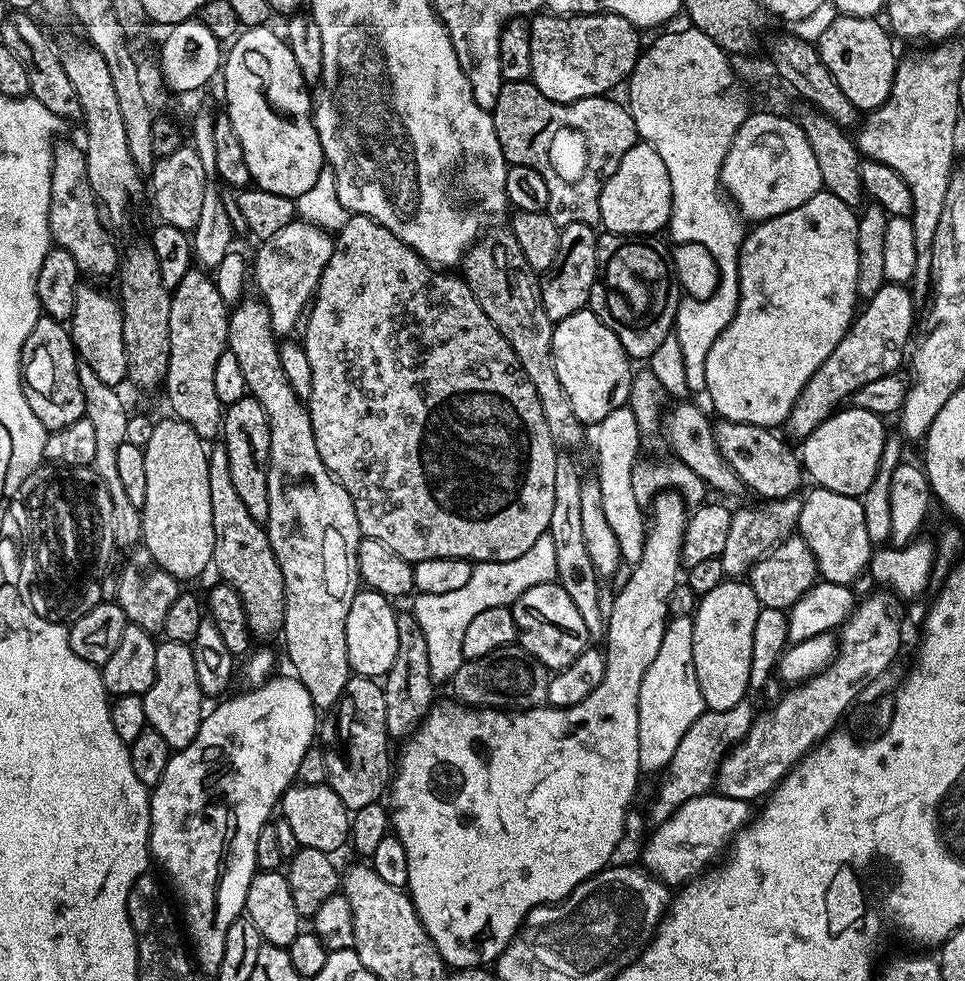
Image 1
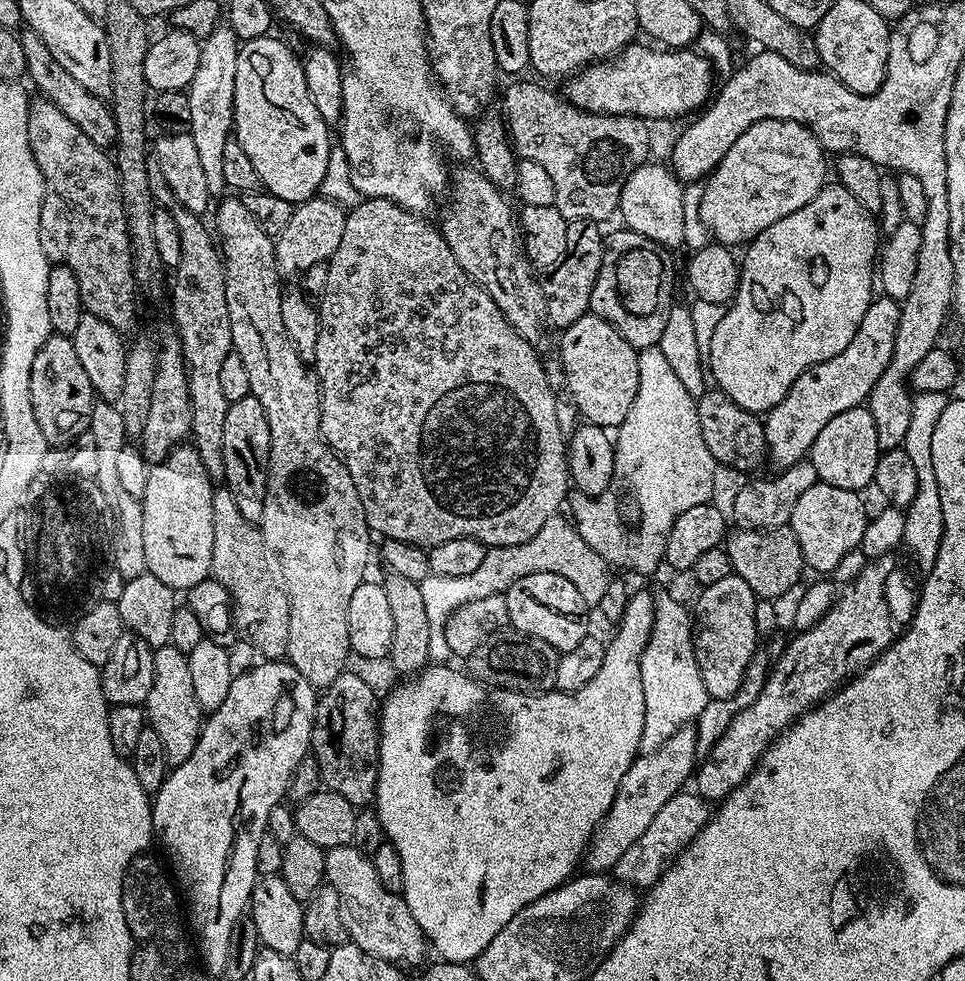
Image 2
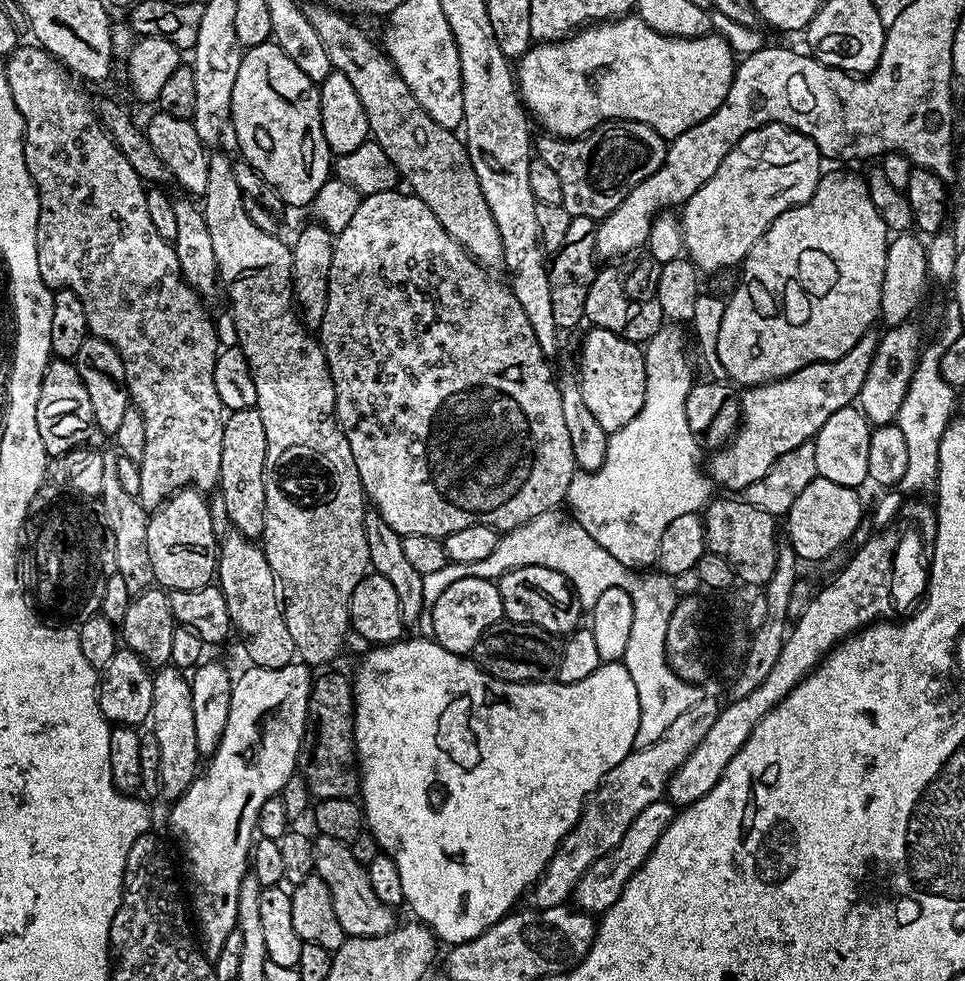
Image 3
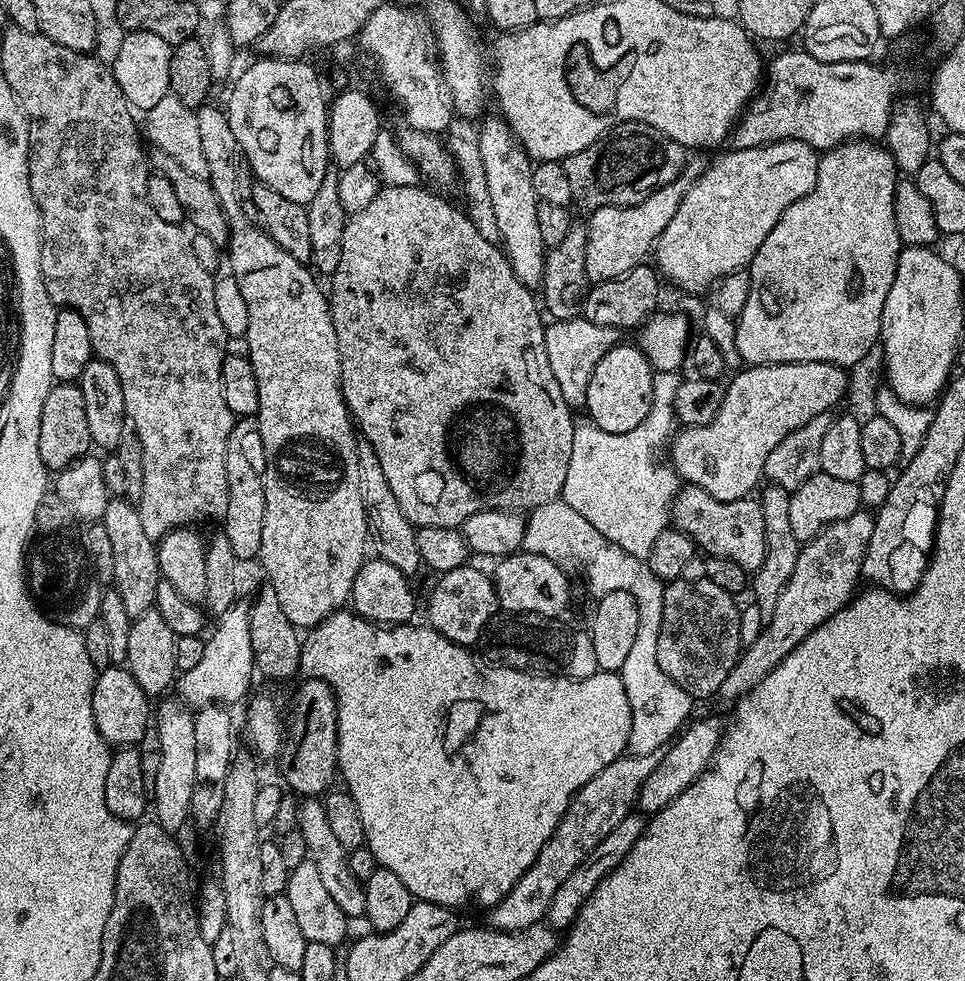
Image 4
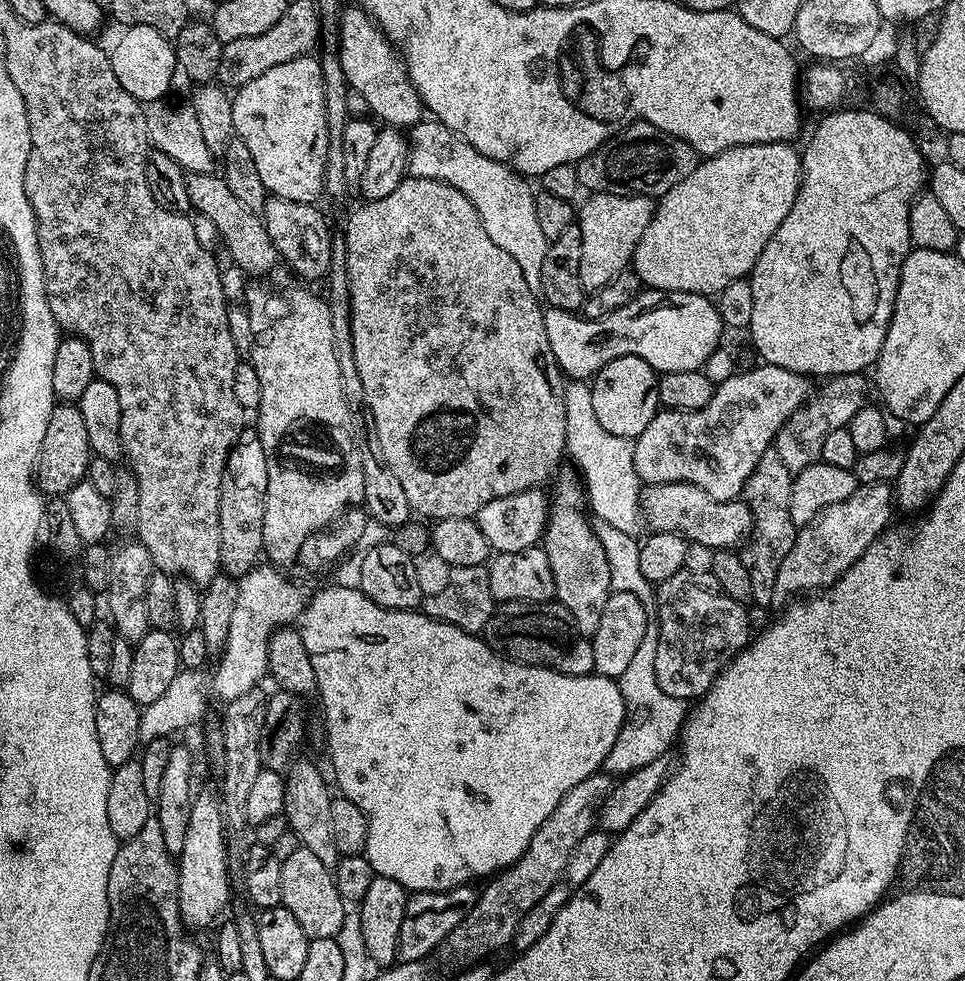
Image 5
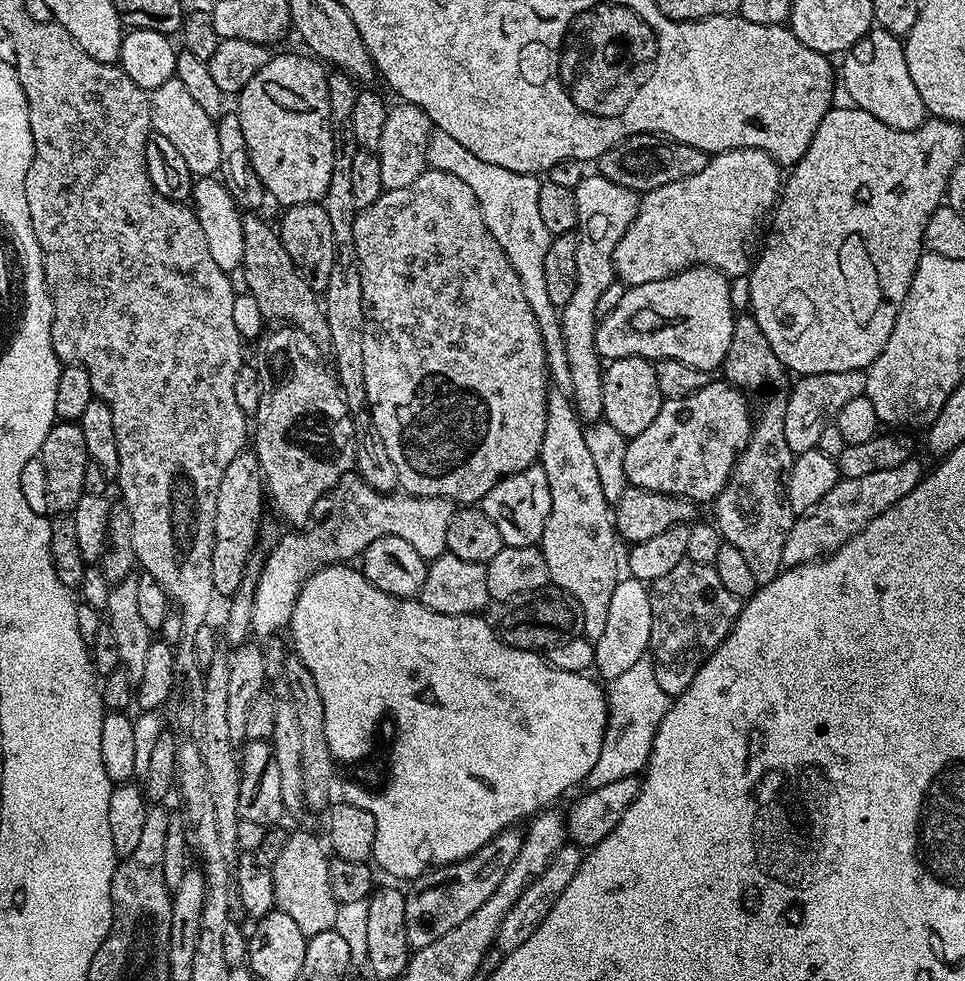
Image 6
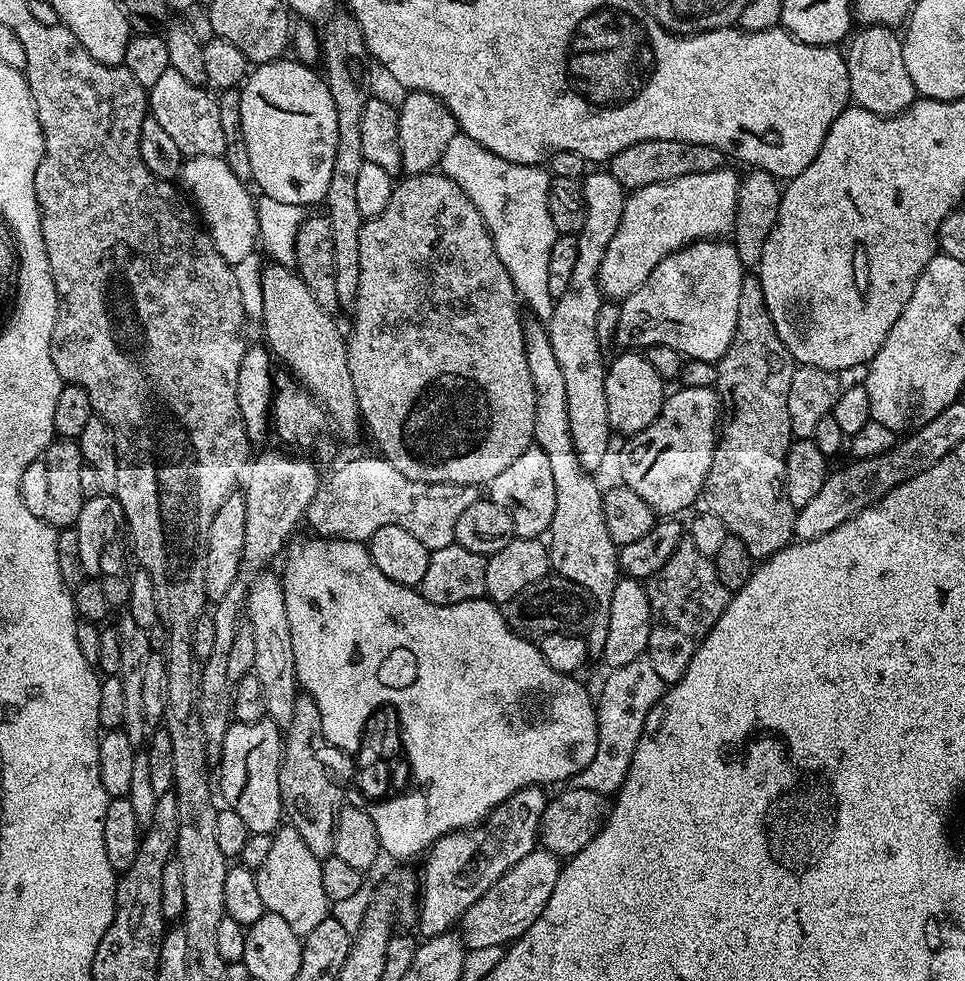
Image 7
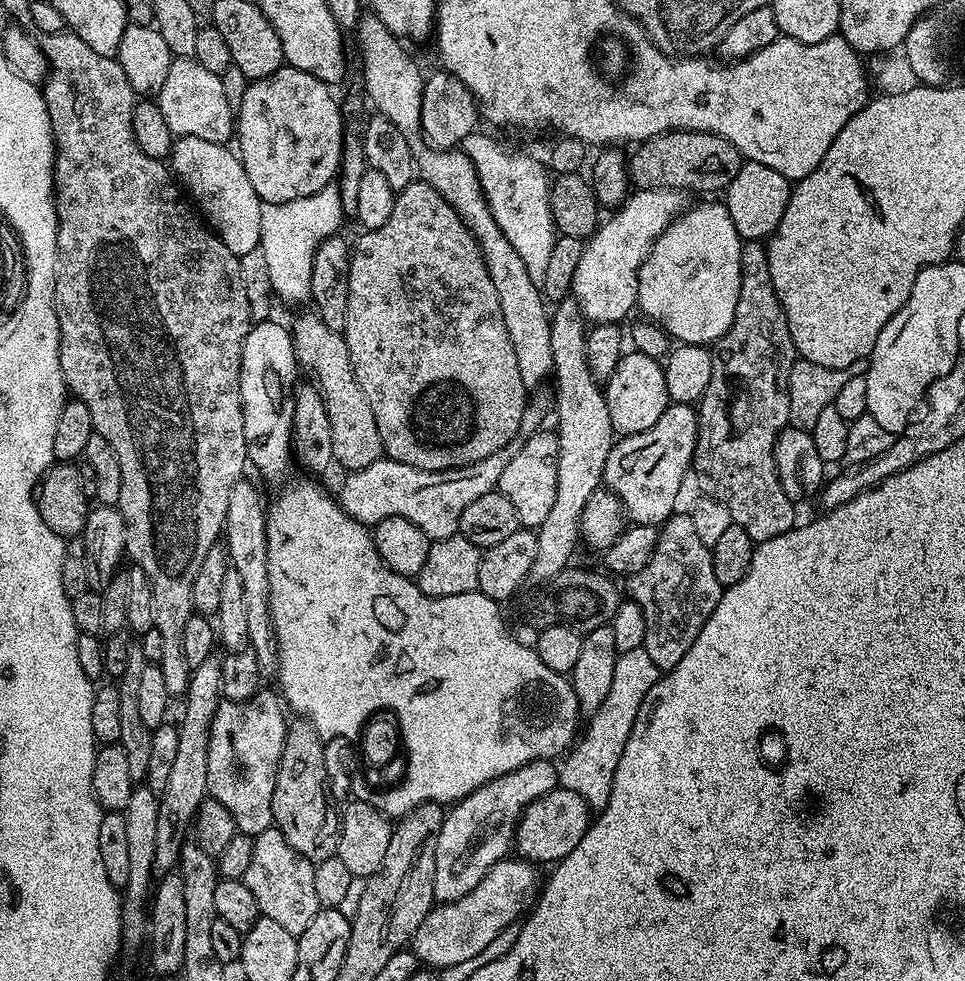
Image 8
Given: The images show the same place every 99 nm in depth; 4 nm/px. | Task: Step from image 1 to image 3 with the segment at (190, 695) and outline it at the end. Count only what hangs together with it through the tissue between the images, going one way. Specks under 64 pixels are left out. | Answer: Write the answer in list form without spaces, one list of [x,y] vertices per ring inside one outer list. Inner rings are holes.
[[[165,666],[155,669],[152,685],[154,686],[154,702],[150,706],[150,730],[154,734],[154,738],[158,738],[159,795],[161,797],[165,796],[165,801],[171,802],[177,800],[196,781],[197,775],[202,768],[202,757],[198,750],[198,734],[194,731],[194,706],[190,703],[192,682],[181,669],[175,666]]]

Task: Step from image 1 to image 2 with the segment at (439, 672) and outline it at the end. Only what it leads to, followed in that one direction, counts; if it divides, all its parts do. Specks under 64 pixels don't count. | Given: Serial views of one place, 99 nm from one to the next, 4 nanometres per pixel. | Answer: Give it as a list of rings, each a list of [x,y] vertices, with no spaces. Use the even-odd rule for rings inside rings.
[[[560,514],[551,516],[546,526],[542,526],[542,530],[538,530],[538,534],[530,538],[530,542],[522,542],[518,546],[505,548],[488,548],[486,558],[482,558],[478,570],[473,570],[470,574],[462,574],[462,578],[446,578],[430,574],[419,584],[422,599],[426,605],[426,619],[430,622],[429,661],[444,662],[452,656],[450,646],[446,646],[444,627],[450,614],[454,614],[454,610],[478,598],[499,596],[507,592],[510,586],[514,586],[518,578],[526,578],[526,574],[549,572],[562,574],[562,578],[571,580],[576,580],[578,576],[581,592],[592,598],[599,598],[603,594],[610,581],[609,569],[604,559],[585,542],[582,534],[578,534],[575,523],[568,518],[563,520],[562,517],[563,515]],[[576,568],[580,568],[580,576],[576,573]]]

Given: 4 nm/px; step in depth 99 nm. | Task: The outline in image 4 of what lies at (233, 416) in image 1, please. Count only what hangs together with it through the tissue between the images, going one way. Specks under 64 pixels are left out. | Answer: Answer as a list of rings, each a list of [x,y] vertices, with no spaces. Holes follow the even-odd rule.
[[[240,418],[233,423],[232,433],[226,442],[226,486],[228,501],[222,530],[230,538],[231,549],[240,562],[255,561],[262,546],[262,518],[266,518],[266,490],[263,489],[266,454],[263,453],[262,434],[257,421]]]

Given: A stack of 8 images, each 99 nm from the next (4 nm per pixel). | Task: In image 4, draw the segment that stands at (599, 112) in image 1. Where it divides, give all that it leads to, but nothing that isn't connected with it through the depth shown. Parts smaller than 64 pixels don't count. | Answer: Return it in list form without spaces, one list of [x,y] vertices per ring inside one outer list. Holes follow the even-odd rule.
[[[625,120],[607,134],[601,135],[586,150],[562,161],[566,179],[570,181],[573,201],[585,210],[606,206],[634,206],[662,186],[674,182],[689,163],[689,153],[674,138],[654,130],[654,126],[637,120]]]

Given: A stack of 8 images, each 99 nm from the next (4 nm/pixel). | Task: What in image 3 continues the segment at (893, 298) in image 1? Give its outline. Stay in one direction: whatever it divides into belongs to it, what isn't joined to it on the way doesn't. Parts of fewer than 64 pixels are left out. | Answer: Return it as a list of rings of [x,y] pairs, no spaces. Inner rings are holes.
[[[870,330],[842,358],[808,364],[780,380],[768,384],[754,384],[740,396],[740,427],[723,446],[707,457],[706,471],[713,485],[725,484],[729,493],[740,494],[749,488],[782,454],[788,454],[802,444],[809,443],[826,426],[830,414],[849,407],[859,397],[866,370],[874,358],[877,333]]]

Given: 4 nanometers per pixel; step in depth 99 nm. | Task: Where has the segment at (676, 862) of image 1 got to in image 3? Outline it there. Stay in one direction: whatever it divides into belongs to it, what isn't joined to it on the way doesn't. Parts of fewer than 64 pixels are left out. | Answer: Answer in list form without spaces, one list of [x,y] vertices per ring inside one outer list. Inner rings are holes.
[[[661,798],[658,802],[650,802],[650,806],[646,806],[646,810],[642,810],[642,814],[634,818],[634,822],[630,822],[630,830],[622,834],[622,842],[618,842],[618,846],[610,850],[610,854],[598,858],[598,862],[594,862],[588,867],[586,874],[582,874],[582,878],[572,890],[571,903],[579,911],[589,914],[603,914],[607,908],[614,906],[626,882],[630,882],[630,878],[640,869],[642,862],[646,862],[658,838],[662,838],[666,826],[670,826],[673,815],[673,805],[669,804],[667,799]]]

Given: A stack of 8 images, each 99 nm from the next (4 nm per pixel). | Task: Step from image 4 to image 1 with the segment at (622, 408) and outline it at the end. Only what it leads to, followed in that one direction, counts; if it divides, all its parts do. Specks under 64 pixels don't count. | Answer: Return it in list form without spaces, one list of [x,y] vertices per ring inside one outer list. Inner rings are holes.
[[[590,310],[555,321],[552,330],[552,357],[558,382],[570,398],[570,410],[585,426],[597,426],[611,411],[625,407],[632,394],[633,361],[626,354],[618,334]]]

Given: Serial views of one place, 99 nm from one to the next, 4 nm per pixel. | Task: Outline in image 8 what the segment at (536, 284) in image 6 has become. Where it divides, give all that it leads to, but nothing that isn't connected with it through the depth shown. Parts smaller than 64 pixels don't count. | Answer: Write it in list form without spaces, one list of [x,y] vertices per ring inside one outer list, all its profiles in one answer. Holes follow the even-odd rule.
[[[477,130],[464,139],[462,151],[474,162],[474,170],[480,179],[484,197],[492,211],[494,222],[502,230],[506,242],[514,246],[518,258],[530,270],[530,278],[543,285],[546,278],[546,265],[550,253],[554,251],[554,242],[558,235],[556,223],[550,210],[550,172],[540,160],[532,156],[523,156],[520,152],[507,152],[492,136],[483,130]]]

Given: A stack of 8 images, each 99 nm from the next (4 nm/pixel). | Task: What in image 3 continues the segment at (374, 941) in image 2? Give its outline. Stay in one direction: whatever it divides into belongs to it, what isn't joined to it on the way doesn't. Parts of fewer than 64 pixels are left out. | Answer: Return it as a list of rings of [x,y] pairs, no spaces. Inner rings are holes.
[[[317,835],[313,839],[315,875],[326,882],[330,890],[330,898],[334,902],[334,914],[337,915],[338,924],[342,926],[344,934],[356,937],[381,936],[392,931],[396,926],[394,909],[386,906],[386,902],[378,899],[370,886],[368,869],[354,858],[351,847],[345,841],[329,836]]]

